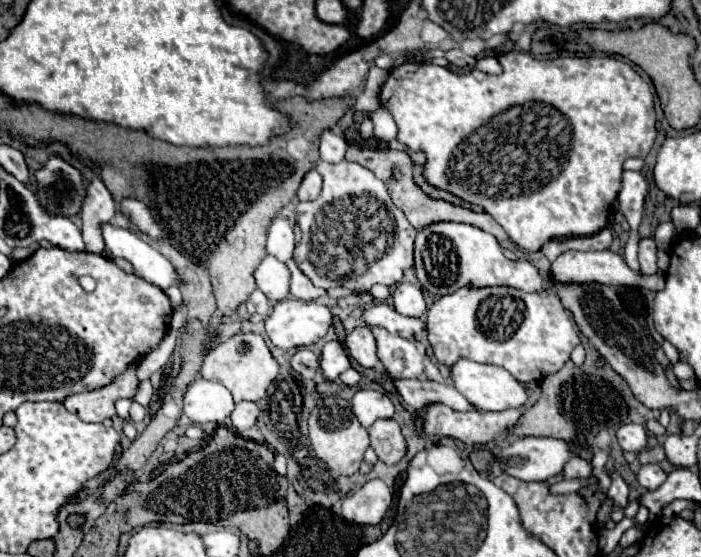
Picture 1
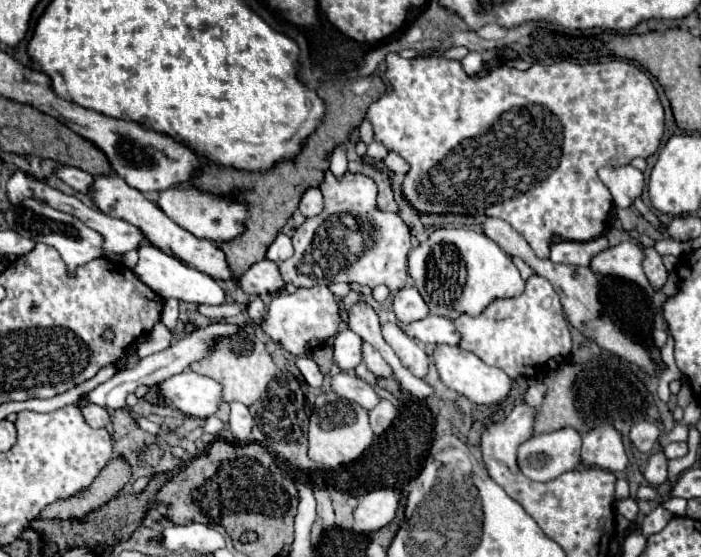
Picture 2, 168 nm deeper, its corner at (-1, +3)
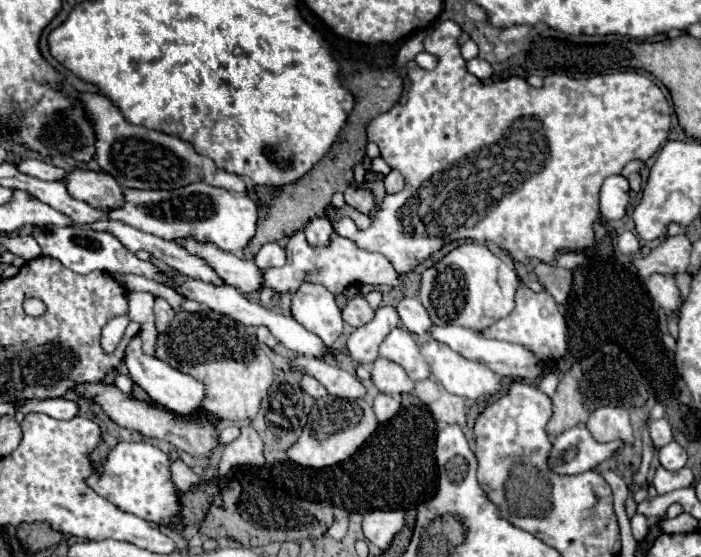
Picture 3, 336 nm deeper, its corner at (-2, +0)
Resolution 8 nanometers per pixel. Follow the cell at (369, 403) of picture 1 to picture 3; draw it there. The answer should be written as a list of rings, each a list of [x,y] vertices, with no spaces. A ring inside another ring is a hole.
[[[294,358],[292,366],[296,370],[308,372],[310,376],[314,376],[318,382],[322,382],[328,390],[328,394],[338,396],[338,398],[348,398],[348,400],[356,400],[356,398],[364,398],[366,396],[366,388],[364,384],[358,380],[358,376],[330,366],[318,358]]]

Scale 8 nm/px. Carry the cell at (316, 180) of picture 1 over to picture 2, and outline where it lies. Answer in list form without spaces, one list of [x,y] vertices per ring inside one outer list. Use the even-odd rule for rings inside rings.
[[[307,189],[303,199],[301,199],[301,205],[299,205],[299,211],[303,213],[303,217],[315,217],[323,211],[323,197],[321,197],[321,191],[319,189]]]

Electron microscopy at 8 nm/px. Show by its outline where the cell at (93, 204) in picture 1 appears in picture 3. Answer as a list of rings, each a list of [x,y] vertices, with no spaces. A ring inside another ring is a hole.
[[[24,160],[18,164],[18,170],[28,174],[28,176],[34,176],[34,178],[40,178],[40,180],[58,180],[58,182],[64,182],[68,172],[64,168],[58,168],[54,164],[48,164],[44,160]]]

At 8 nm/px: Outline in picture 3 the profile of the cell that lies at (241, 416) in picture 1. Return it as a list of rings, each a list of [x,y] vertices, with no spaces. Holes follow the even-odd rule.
[[[244,424],[240,426],[240,436],[224,448],[220,460],[220,480],[228,478],[232,474],[232,468],[236,466],[262,466],[262,464],[264,464],[262,440],[252,426]]]

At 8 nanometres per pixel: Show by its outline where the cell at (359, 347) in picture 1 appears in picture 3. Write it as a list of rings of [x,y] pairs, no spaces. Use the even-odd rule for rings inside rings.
[[[382,356],[376,358],[372,366],[372,382],[384,394],[404,394],[412,392],[414,388],[414,382],[408,378],[408,374],[398,364]]]

